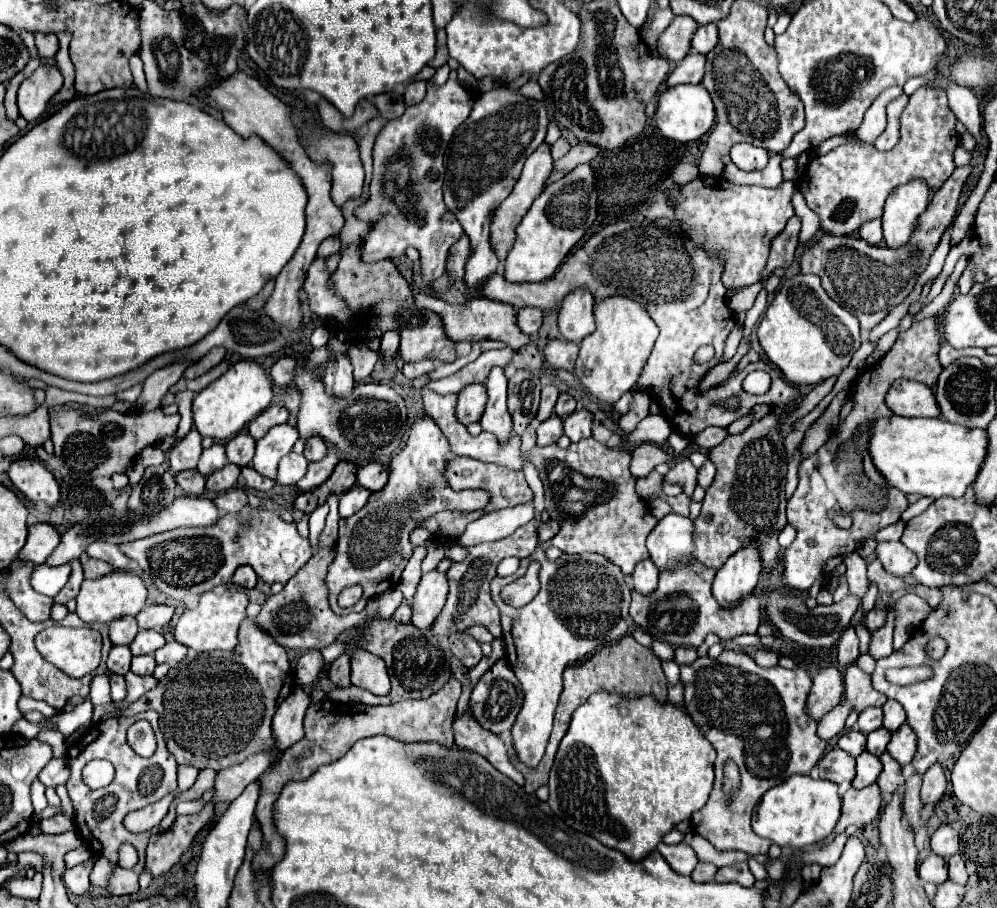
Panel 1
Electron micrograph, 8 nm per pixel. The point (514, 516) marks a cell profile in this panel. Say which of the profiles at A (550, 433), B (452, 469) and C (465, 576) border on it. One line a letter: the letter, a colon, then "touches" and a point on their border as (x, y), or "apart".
A: apart
B: touches (506, 507)
C: touches (503, 537)

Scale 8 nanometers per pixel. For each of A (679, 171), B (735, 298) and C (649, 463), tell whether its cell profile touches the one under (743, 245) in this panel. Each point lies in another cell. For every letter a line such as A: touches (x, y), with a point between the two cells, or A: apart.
A: touches (683, 184)
B: touches (745, 285)
C: apart

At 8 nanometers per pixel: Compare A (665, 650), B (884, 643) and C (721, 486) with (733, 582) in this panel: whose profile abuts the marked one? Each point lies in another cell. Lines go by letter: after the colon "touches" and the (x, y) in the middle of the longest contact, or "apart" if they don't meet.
A: apart
B: apart
C: touches (740, 549)

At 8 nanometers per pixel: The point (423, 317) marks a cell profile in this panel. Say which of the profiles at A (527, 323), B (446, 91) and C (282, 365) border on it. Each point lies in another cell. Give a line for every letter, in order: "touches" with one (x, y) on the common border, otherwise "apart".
A: apart
B: touches (371, 261)
C: apart

